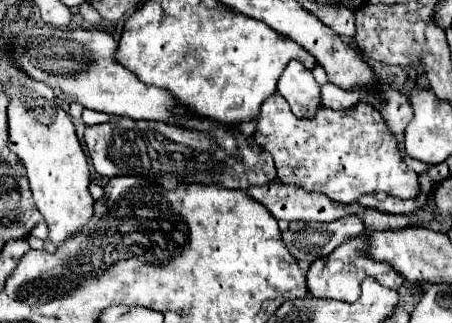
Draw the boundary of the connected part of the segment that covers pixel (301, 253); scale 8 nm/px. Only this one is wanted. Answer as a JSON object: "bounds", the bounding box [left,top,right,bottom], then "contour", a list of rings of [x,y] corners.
{"bounds":[282,215,364,263],"contour":[[[348,215],[348,217],[342,217],[342,219],[332,221],[332,223],[292,221],[292,223],[288,225],[288,229],[282,231],[282,241],[284,241],[284,245],[288,247],[288,251],[292,253],[292,257],[296,257],[298,261],[308,261],[308,263],[312,263],[314,259],[332,253],[344,239],[354,237],[354,235],[360,235],[360,233],[364,233],[364,223],[362,223],[360,217],[356,217],[356,215],[352,215],[352,217]]]}

